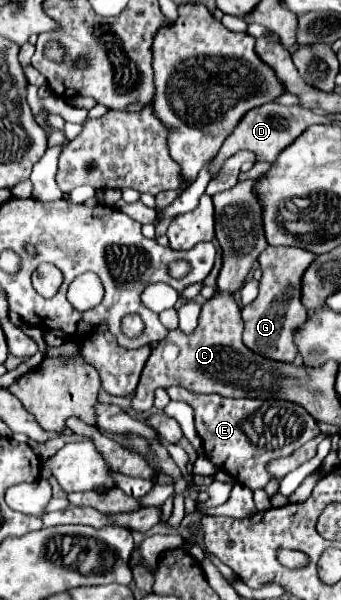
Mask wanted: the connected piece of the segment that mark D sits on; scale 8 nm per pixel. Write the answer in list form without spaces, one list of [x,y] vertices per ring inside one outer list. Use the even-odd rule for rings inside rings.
[[[265,103],[265,105],[245,113],[245,117],[237,123],[233,133],[221,145],[221,151],[217,153],[211,171],[213,171],[213,175],[217,175],[217,171],[223,165],[223,161],[227,161],[231,155],[235,155],[241,149],[247,149],[247,151],[255,153],[259,163],[263,163],[263,161],[273,163],[273,159],[277,159],[277,155],[283,151],[285,145],[293,143],[293,139],[297,139],[309,125],[315,125],[315,123],[325,123],[325,117],[319,117],[313,111],[303,109],[299,105],[283,107],[283,105],[277,105],[277,103]]]

